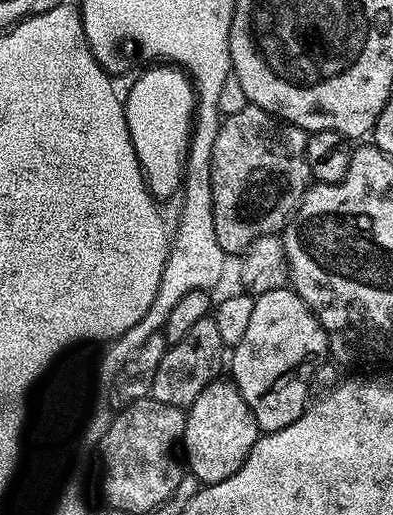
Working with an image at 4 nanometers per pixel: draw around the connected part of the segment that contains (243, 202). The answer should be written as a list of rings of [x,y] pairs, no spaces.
[[[250,103],[237,114],[229,114],[220,120],[217,140],[213,143],[211,174],[213,175],[213,227],[217,227],[217,243],[223,249],[224,253],[228,255],[234,255],[234,253],[239,253],[239,255],[246,254],[247,250],[250,249],[251,245],[257,239],[270,237],[287,228],[287,224],[290,223],[291,218],[298,211],[300,203],[303,202],[303,196],[306,195],[308,189],[313,184],[309,159],[307,158],[308,136],[308,130],[298,129],[296,125],[290,125],[288,121],[280,121],[272,113],[266,113],[261,107]]]

